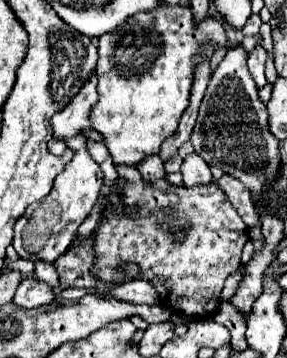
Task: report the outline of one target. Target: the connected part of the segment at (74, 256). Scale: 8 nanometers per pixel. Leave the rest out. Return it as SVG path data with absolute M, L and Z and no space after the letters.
M88 238L84 242L76 240L72 248L54 262L60 274L60 288L98 288L100 292L104 292L114 286L110 282L92 278L92 274L88 272L96 260L92 240L94 238Z

